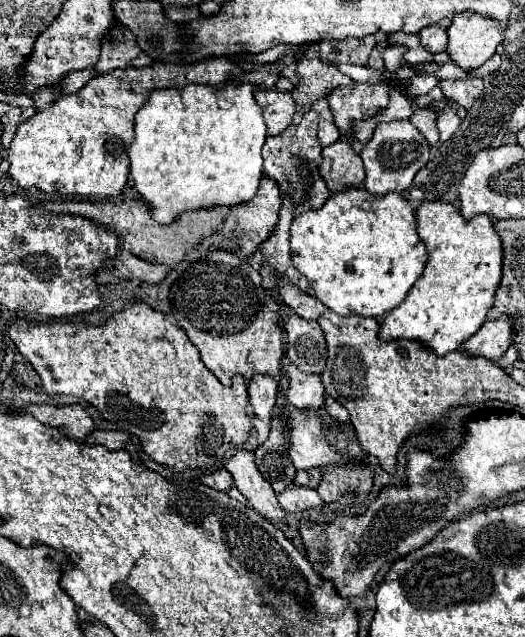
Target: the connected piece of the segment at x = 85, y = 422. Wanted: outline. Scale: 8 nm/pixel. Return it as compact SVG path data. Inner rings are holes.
M70 403L70 405L28 405L20 409L20 413L32 413L44 425L64 427L66 435L74 435L76 439L86 439L94 433L94 419L90 417L88 409Z

